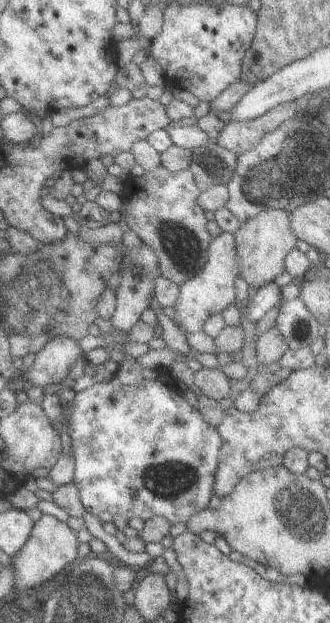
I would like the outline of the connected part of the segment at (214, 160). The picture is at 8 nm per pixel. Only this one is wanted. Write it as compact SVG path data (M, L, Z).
M215 142L201 144L191 150L187 169L193 174L200 192L217 184L226 184L233 175L237 154L220 148Z

